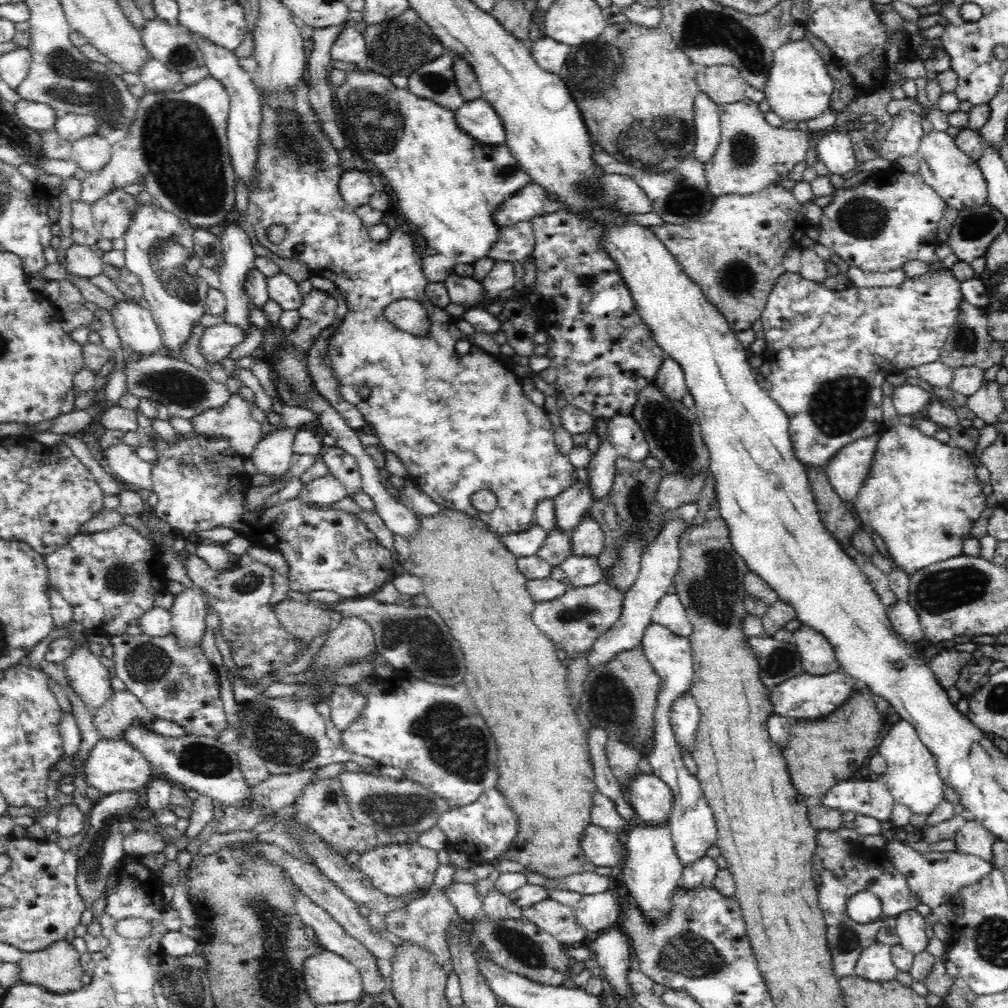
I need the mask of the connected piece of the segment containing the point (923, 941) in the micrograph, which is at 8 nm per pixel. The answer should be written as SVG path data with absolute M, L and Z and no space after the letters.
M914 909L901 912L896 916L896 930L899 934L900 944L912 954L924 952L928 946L926 937L926 921Z

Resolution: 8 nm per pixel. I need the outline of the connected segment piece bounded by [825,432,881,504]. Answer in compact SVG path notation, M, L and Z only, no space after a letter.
M879 432L866 438L859 438L827 460L825 467L830 483L845 503L850 504L858 496L868 476L880 437Z

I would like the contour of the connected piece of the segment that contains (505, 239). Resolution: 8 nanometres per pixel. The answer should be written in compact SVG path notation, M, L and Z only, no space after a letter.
M525 221L512 224L512 226L500 226L498 240L488 257L495 261L505 260L524 264L526 258L533 254L534 248L535 236L532 223Z

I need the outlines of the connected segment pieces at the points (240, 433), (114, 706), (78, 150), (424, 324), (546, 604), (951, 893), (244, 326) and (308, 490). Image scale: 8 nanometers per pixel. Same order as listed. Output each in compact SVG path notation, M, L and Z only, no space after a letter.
M238 392L231 395L226 404L202 412L191 422L196 433L224 435L246 458L262 438L262 426L252 418L248 401Z
M113 690L111 698L96 710L93 724L100 734L100 738L122 739L122 734L130 724L144 724L157 718L146 710L142 702L132 692L116 692Z
M86 136L72 143L72 161L87 173L102 171L111 160L113 146L108 138L102 136Z
M401 298L395 306L387 307L384 315L393 319L402 332L413 334L414 337L422 338L430 332L428 311L416 300Z
M605 580L592 586L573 587L554 600L537 602L533 608L533 622L542 634L549 636L557 650L565 650L572 661L586 654L600 635L606 634L622 614L624 592L618 592Z
M897 840L887 842L883 850L891 866L904 875L912 895L930 909L952 902L962 886L970 886L994 870L992 862L956 850L919 852Z
M228 222L218 230L219 239L223 246L224 258L221 264L216 269L220 275L220 290L226 297L226 312L222 314L221 321L226 321L228 324L236 325L238 328L244 330L247 337L247 330L252 325L248 321L250 299L246 295L244 284L246 284L246 274L254 269L255 258L254 246L246 234L246 230L240 226L240 223Z
M330 474L302 484L300 489L298 493L300 499L317 505L328 505L346 498L346 491L342 483Z

